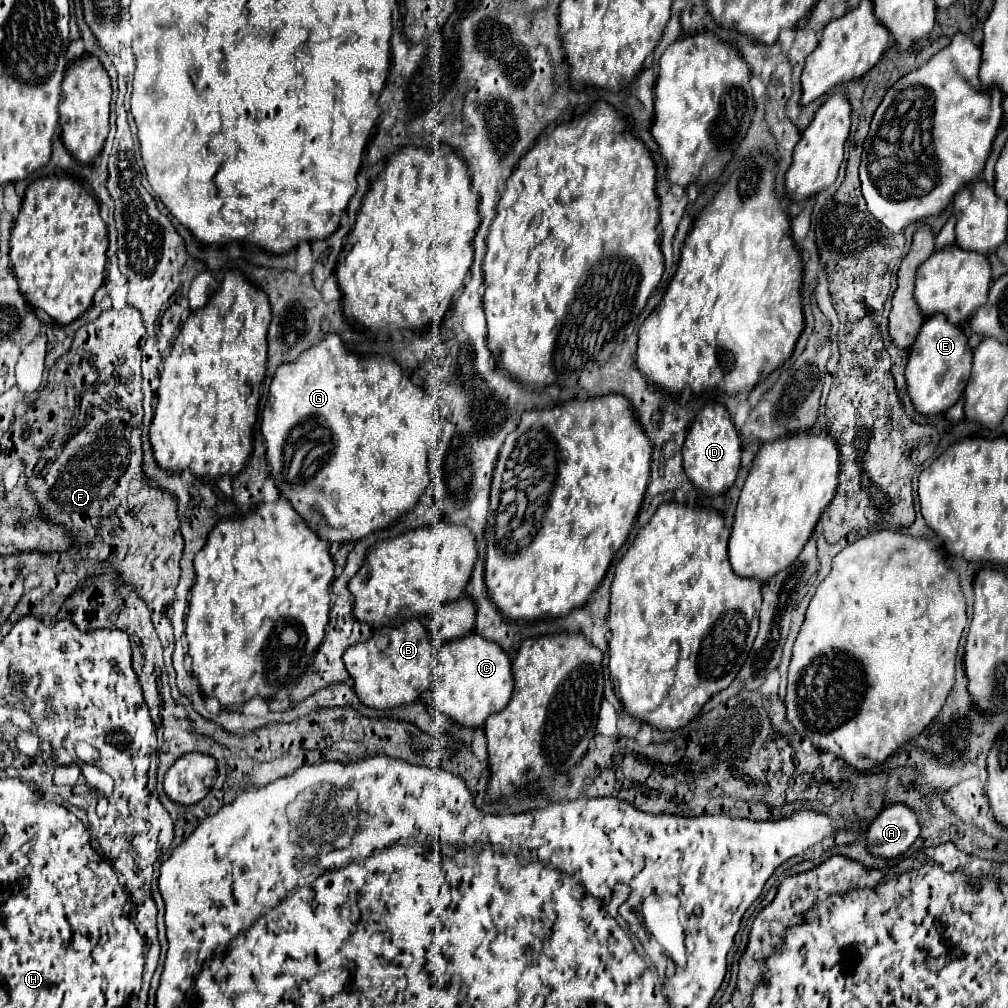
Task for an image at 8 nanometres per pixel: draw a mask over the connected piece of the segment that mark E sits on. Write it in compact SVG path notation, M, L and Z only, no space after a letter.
M933 314L925 320L917 340L909 348L909 362L905 368L907 392L913 408L919 414L935 416L951 408L963 394L971 374L971 346L959 326L949 324L943 314Z

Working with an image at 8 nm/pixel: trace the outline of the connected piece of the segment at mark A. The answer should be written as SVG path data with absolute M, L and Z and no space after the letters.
M905 804L883 808L867 828L867 850L875 858L895 858L903 854L917 838L917 816Z

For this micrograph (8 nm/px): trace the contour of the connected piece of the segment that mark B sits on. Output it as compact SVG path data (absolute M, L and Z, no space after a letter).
M407 620L397 628L375 630L367 642L351 646L343 654L343 662L353 678L357 698L369 708L385 710L415 702L431 686L431 672L435 670L437 658L433 656L425 626L419 620Z

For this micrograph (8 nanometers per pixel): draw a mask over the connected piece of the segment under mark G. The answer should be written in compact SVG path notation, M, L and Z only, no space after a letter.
M327 334L317 346L313 346L311 350L301 354L295 362L283 364L275 372L273 382L271 382L271 392L267 398L267 406L263 410L261 430L263 430L263 436L267 440L269 476L275 480L275 486L277 486L281 498L289 500L293 504L293 508L301 514L301 518L305 518L305 522L309 522L309 526L313 526L317 520L317 524L321 524L321 526L317 526L315 530L321 538L325 538L327 542L345 544L345 542L361 540L371 532L387 528L387 524L391 520L399 518L401 514L405 514L407 510L411 510L417 504L419 496L423 494L425 486L429 484L429 458L427 458L427 454L439 442L441 412L437 410L437 402L433 400L433 396L428 394L425 388L415 386L409 378L405 378L405 374L397 362L393 362L391 358L381 358L381 356L371 356L371 358L355 356L343 346L343 342L337 334Z

